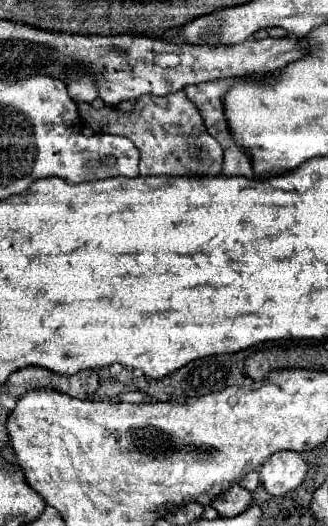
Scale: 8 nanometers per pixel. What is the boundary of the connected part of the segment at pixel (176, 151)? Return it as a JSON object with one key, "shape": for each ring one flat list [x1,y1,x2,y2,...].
{"shape":[[183,91,155,97,143,95,135,101,131,113,121,113,115,107,95,109,91,103,79,103,79,113,85,127,99,127,103,133,125,135,141,151,139,173,145,175,219,175,223,163,221,145,207,133,197,107]]}

